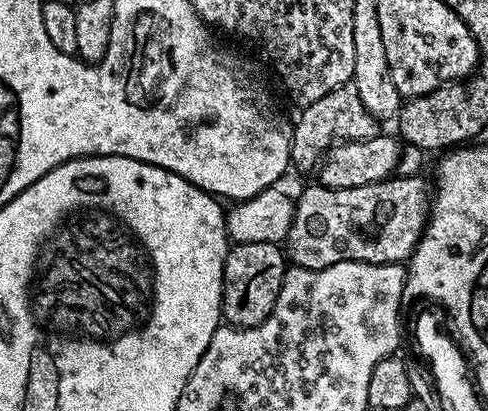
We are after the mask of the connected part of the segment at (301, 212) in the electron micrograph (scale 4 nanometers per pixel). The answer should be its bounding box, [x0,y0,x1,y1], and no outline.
[286,175,430,268]

